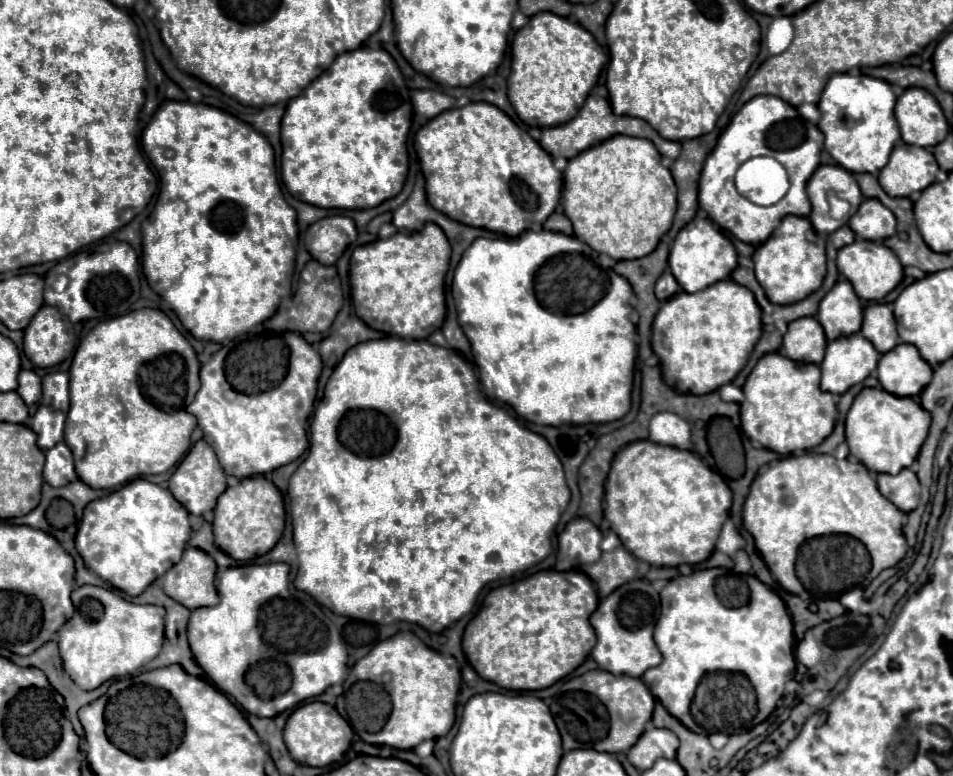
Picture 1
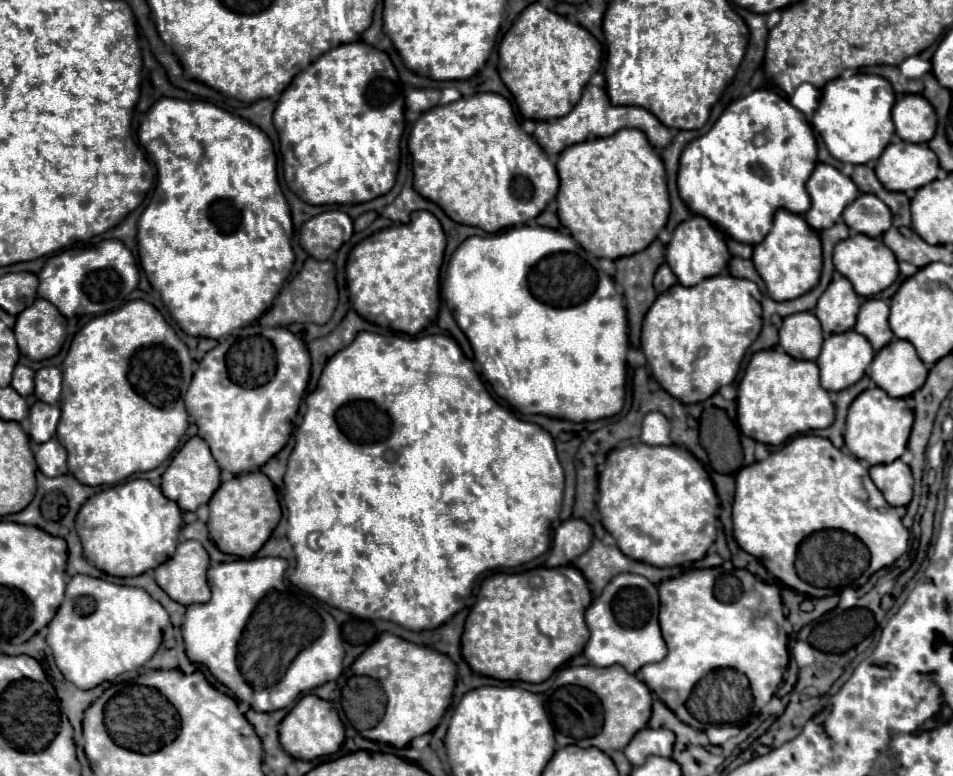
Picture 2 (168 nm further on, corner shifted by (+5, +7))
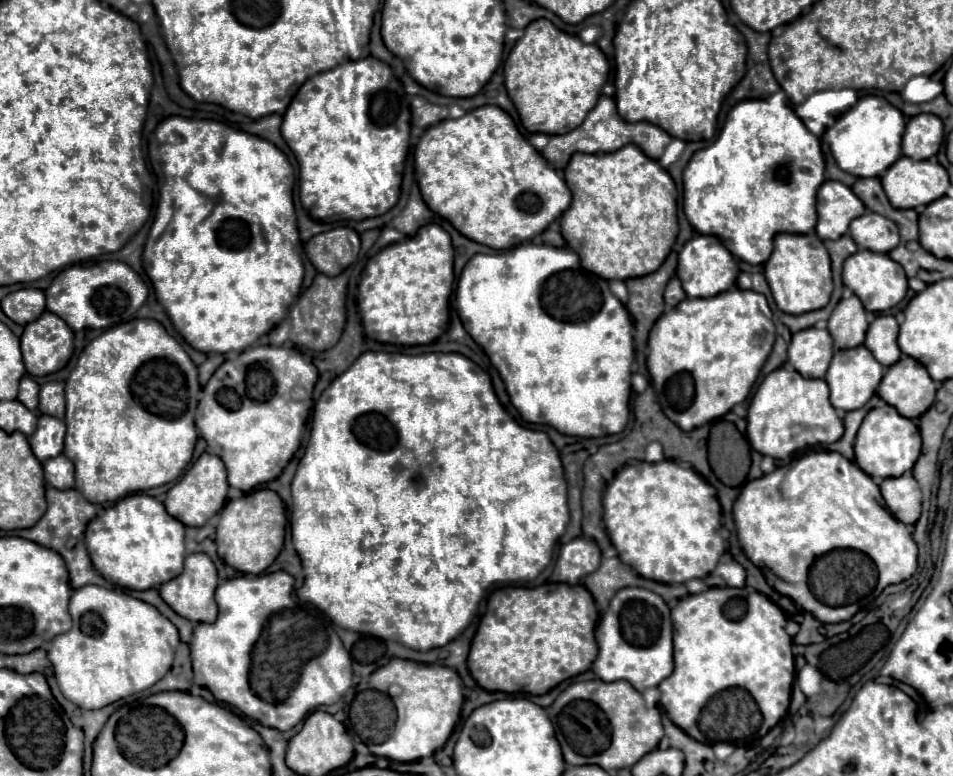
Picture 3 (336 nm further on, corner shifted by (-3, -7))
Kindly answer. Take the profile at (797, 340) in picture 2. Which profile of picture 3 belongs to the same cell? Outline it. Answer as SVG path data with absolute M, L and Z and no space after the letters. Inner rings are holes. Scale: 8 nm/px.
M809 327L793 335L789 345L789 363L803 377L823 379L833 357L833 339L827 329Z

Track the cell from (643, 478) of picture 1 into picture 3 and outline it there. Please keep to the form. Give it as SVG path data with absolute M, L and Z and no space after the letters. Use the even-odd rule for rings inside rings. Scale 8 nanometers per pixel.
M671 459L659 463L635 461L617 471L615 479L607 485L603 495L603 521L615 545L619 559L627 563L645 579L659 583L685 583L687 579L703 579L717 567L725 543L719 535L721 507L713 485L709 485L695 469L681 467ZM607 495L609 495L609 527L607 527Z

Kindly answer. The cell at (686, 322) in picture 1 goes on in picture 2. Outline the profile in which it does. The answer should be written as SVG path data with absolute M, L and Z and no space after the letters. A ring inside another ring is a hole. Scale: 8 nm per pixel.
M715 275L693 287L683 287L677 283L673 289L661 293L645 315L641 335L641 347L655 381L683 403L705 401L717 393L719 387L731 385L747 347L761 331L761 298L762 294L754 282L731 275Z

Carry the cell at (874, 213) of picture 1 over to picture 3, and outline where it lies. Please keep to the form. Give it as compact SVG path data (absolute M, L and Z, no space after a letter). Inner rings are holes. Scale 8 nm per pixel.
M871 211L853 219L849 225L849 235L859 249L869 249L875 253L889 253L899 245L897 225L891 219Z

